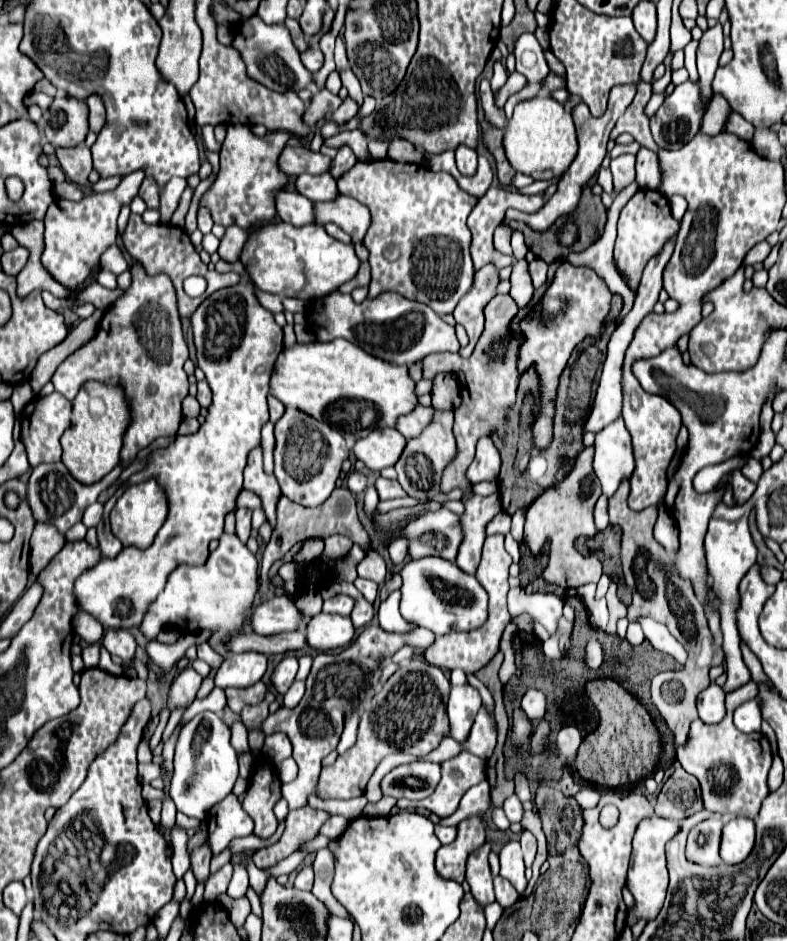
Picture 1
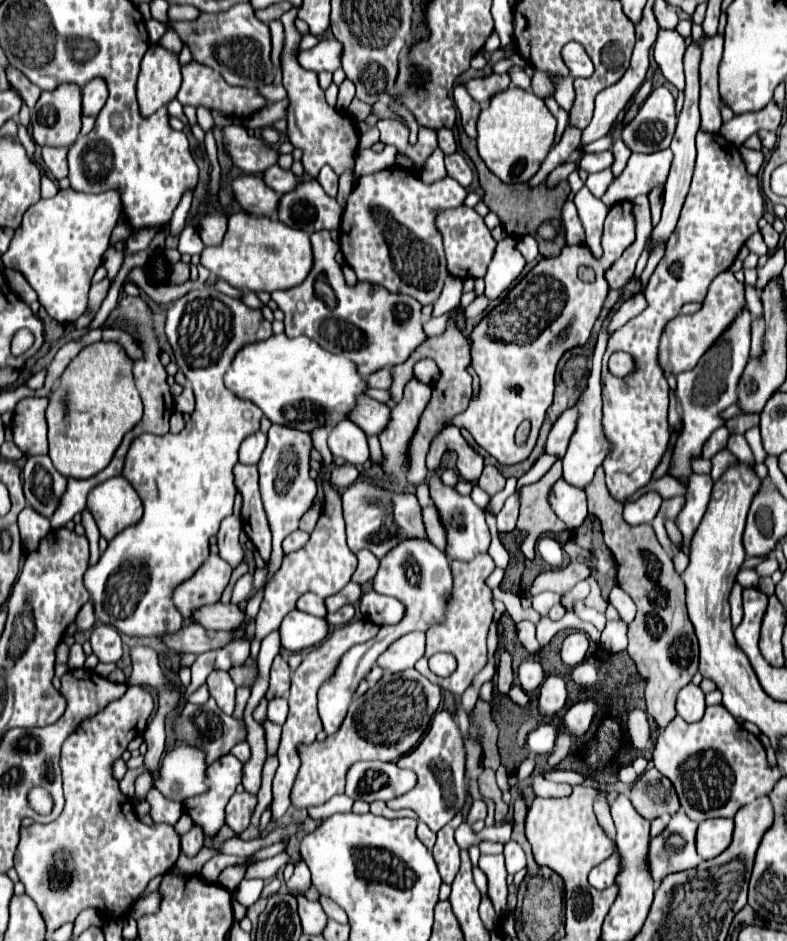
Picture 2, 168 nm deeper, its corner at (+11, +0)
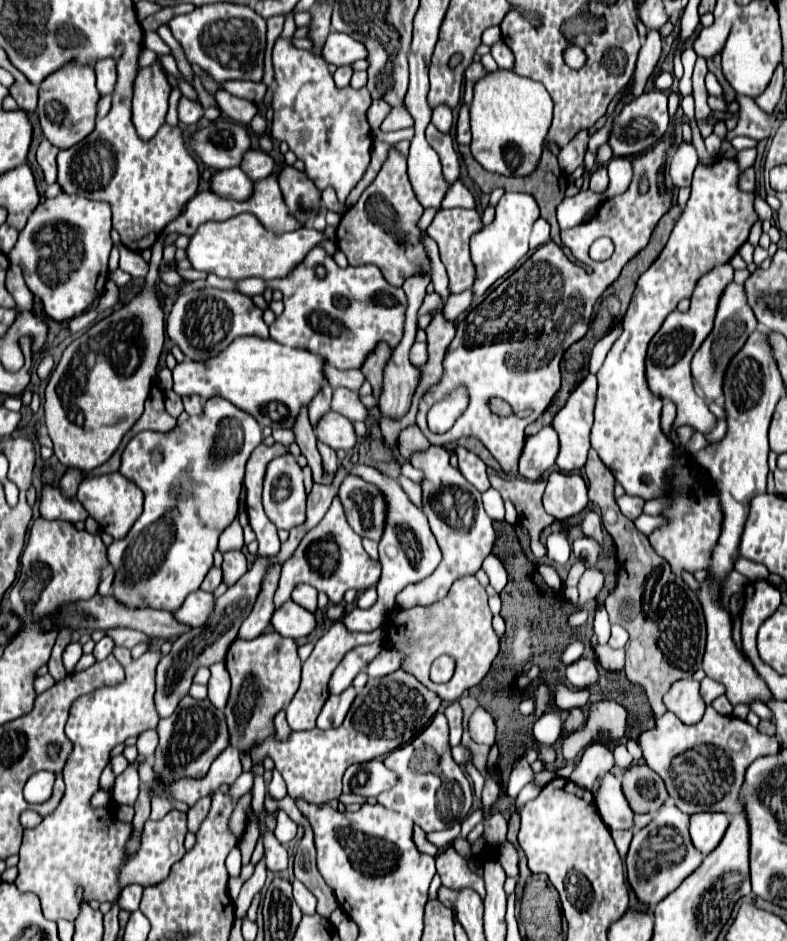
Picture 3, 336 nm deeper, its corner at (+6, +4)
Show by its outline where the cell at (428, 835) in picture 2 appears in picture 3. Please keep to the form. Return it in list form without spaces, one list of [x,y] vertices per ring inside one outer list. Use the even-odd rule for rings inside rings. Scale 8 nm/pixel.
[[[415,825],[415,845],[417,845],[417,849],[421,849],[427,855],[437,855],[437,849],[439,849],[437,845],[433,845],[427,839],[427,833],[421,827],[417,827],[417,825]]]

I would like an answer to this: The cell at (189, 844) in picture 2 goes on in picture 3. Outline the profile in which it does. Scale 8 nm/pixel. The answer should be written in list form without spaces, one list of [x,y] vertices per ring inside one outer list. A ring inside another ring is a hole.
[[[205,797],[203,801],[195,803],[195,807],[189,809],[189,813],[187,813],[187,817],[189,817],[187,825],[189,825],[189,831],[191,831],[191,833],[197,833],[197,831],[199,831],[199,827],[201,827],[201,823],[205,821],[209,809],[211,809],[211,797]]]

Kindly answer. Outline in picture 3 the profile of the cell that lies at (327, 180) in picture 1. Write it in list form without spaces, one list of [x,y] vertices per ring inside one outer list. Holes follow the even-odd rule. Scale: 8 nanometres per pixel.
[[[251,149],[251,153],[247,153],[247,157],[243,157],[241,169],[247,173],[247,177],[251,177],[251,181],[261,181],[273,173],[275,161],[269,153]]]

